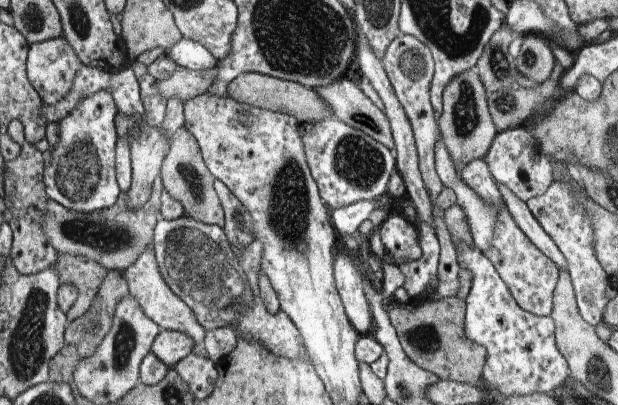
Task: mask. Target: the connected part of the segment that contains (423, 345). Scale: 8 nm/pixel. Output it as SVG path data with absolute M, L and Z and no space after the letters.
M454 296L432 298L414 305L412 310L398 306L390 310L389 319L396 329L403 352L420 368L443 381L478 384L487 352L465 335L466 302Z

